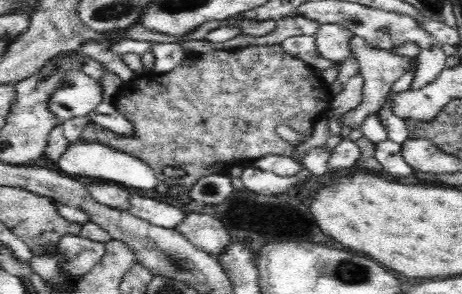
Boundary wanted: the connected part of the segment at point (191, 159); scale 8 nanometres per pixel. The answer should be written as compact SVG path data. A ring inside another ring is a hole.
M256 44L240 50L214 50L196 55L192 59L186 56L182 64L170 72L138 73L134 80L120 89L113 105L133 124L133 135L118 135L90 122L83 128L81 139L86 142L101 142L138 157L154 169L157 176L156 189L162 196L170 196L170 186L180 184L183 191L175 198L184 204L190 204L192 186L202 176L216 174L220 162L229 168L236 163L252 163L268 154L292 157L297 146L284 142L278 136L276 127L286 125L306 135L306 140L310 139L314 122L327 113L329 104L333 101L331 92L331 87L319 78L316 69L303 60L286 54L281 44ZM170 165L181 167L185 175L166 177L162 169Z

